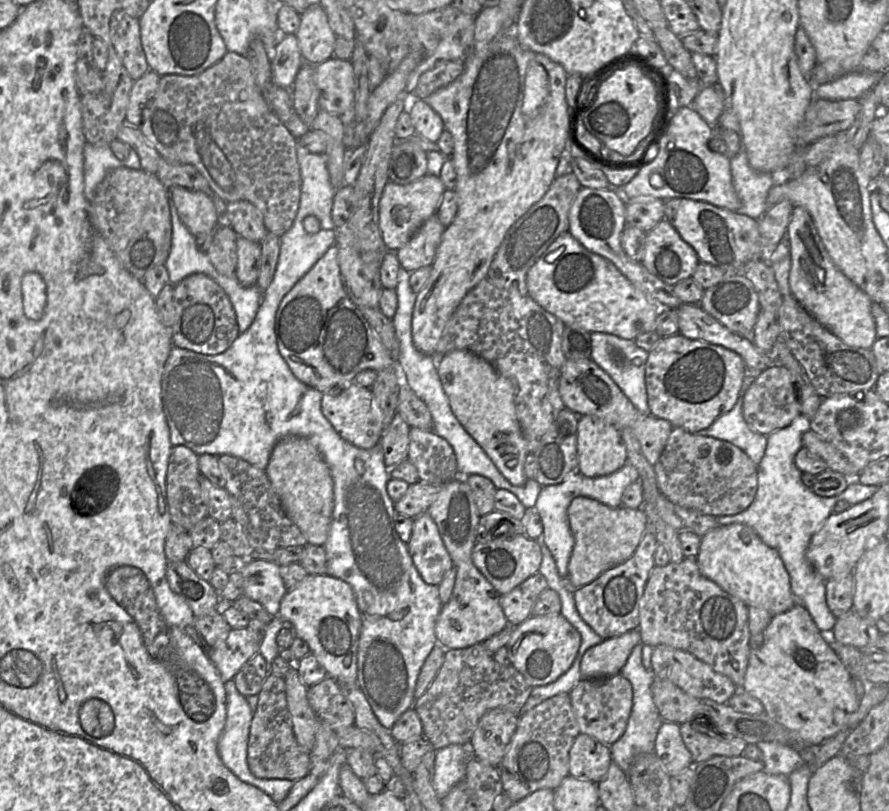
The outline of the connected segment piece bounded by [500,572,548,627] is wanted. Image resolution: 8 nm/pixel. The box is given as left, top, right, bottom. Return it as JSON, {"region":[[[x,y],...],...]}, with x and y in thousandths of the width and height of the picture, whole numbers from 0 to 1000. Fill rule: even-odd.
{"region":[[[604,705],[574,730],[564,734],[562,746],[573,771],[580,773],[598,760],[600,746],[614,725],[616,725],[614,713]]]}

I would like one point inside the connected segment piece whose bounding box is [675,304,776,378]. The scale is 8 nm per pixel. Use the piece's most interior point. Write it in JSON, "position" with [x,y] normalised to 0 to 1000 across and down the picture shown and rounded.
{"position":[781,398]}

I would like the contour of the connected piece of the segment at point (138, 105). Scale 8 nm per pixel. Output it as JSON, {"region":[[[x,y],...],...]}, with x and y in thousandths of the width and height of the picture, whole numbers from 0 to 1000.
{"region":[[[168,85],[164,91],[150,102],[142,138],[144,154],[159,155],[162,137],[178,111],[180,95],[175,89]]]}

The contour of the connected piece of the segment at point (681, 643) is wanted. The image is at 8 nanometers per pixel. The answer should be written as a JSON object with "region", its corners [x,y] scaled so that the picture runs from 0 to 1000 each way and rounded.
{"region":[[[783,688],[736,698],[719,747],[721,793],[733,799],[749,795],[781,808],[834,848],[844,806],[841,747],[792,711]]]}

